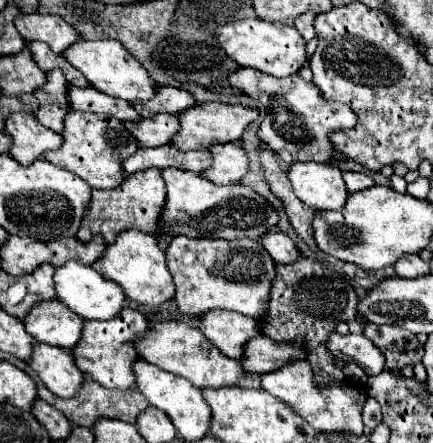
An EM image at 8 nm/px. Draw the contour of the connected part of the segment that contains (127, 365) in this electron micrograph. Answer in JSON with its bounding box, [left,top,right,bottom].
[74,307,152,389]

